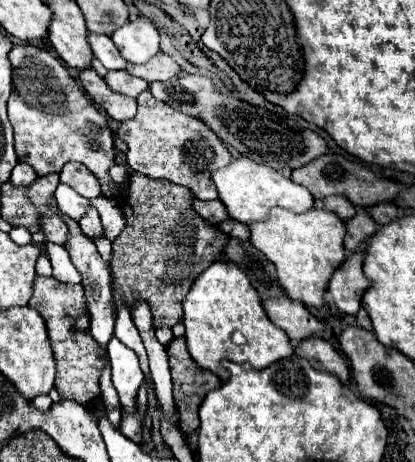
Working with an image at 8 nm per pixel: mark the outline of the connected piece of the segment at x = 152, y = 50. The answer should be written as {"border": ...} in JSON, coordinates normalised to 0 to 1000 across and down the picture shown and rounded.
{"border":[[[359,43],[306,48],[267,78],[272,95],[306,134],[345,139],[383,113],[383,69]]]}

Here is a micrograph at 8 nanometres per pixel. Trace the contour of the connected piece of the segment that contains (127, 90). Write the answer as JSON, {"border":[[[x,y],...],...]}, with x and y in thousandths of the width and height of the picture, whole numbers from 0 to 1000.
{"border":[[[263,152],[248,173],[253,173],[253,182],[258,182],[267,195],[277,195],[277,199],[287,199],[287,203],[320,208],[320,212],[325,212],[335,199],[354,195],[354,186],[359,186],[349,173],[311,165],[306,152]]]}

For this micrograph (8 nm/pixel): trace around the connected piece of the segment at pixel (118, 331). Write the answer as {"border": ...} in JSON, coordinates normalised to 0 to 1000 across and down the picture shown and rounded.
{"border":[[[287,662],[287,680],[282,680],[282,697],[277,697],[277,727],[282,727],[301,749],[311,749],[311,753],[330,766],[345,805],[359,805],[354,766],[349,766],[345,740],[340,740],[340,727],[335,727],[335,719],[330,719],[320,693],[316,693],[311,671],[296,667],[296,662]]]}

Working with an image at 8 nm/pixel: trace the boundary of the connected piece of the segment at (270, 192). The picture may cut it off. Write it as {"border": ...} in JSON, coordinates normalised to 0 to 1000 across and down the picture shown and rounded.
{"border":[[[586,338],[561,342],[552,359],[528,364],[513,377],[513,398],[528,416],[528,433],[547,450],[552,468],[561,476],[586,481],[586,485],[639,476],[658,446],[677,446],[677,450],[692,450],[701,459],[735,459],[735,455],[754,450],[754,424],[740,407],[701,394],[672,368],[619,355],[619,351],[586,342]]]}

